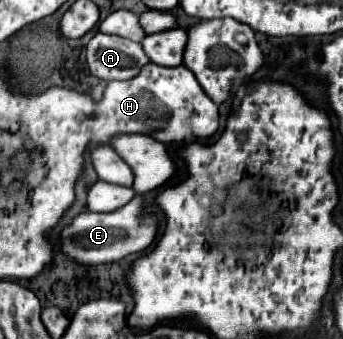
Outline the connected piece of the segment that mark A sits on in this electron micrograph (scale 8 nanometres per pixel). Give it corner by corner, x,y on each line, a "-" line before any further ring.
95,33
87,45
89,71
103,81
133,79
145,63
149,61
139,43
117,35

